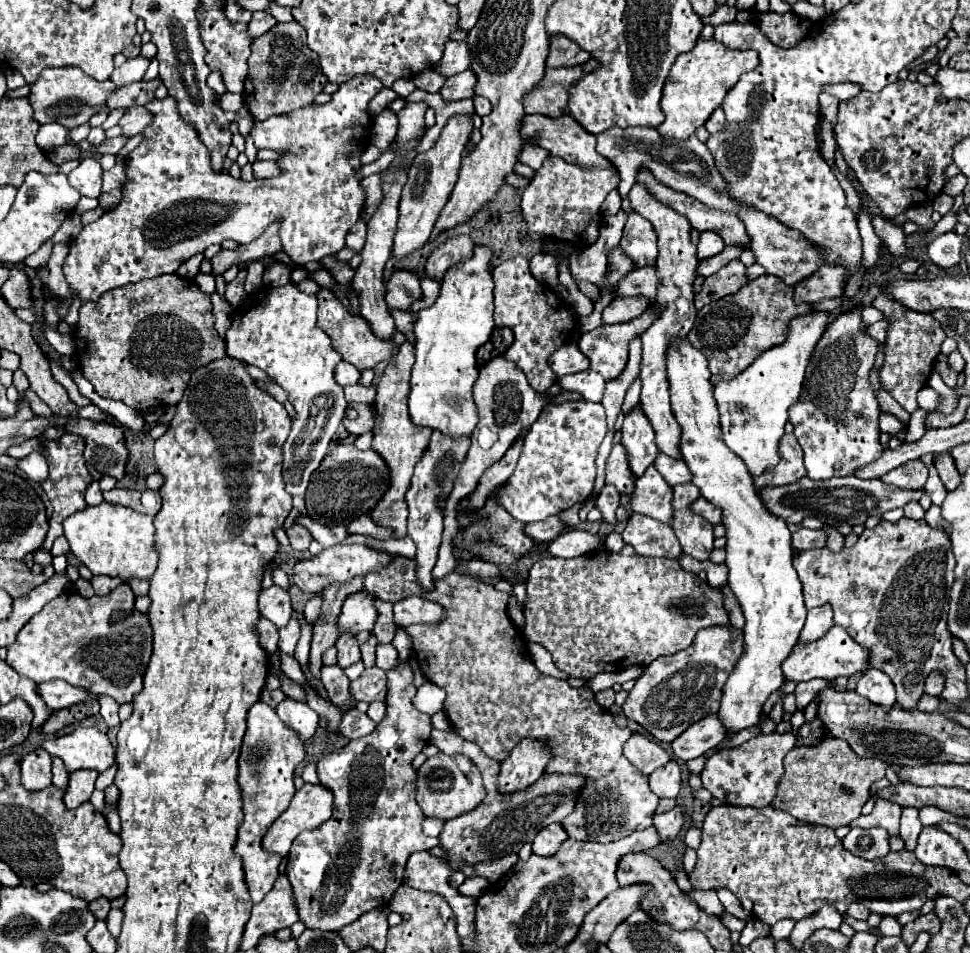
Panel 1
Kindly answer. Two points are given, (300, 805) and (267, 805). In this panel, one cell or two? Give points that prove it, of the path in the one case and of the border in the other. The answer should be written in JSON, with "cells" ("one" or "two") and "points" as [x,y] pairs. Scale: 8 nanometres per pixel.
{"cells":"two","points":[[282,857],[275,853],[267,852],[267,849],[263,848],[263,836],[267,833],[269,826],[289,807],[296,791]]}

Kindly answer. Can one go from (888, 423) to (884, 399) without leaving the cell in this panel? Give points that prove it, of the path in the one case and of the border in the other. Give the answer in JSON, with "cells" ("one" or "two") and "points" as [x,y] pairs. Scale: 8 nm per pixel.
{"cells":"two","points":[[882,411],[894,414],[899,420],[901,420],[901,422],[903,422],[903,424],[907,425]]}

